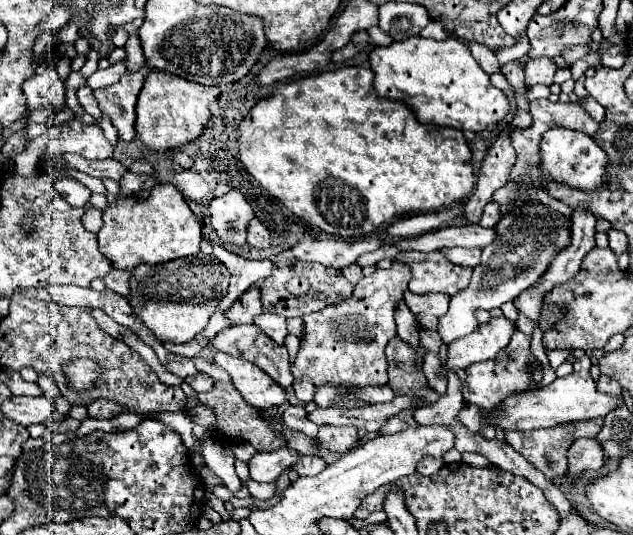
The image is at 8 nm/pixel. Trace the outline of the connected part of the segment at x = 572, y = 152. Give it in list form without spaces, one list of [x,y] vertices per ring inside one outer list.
[[[549,130],[541,140],[541,170],[547,172],[549,180],[565,182],[579,190],[597,190],[597,186],[605,182],[605,154],[587,134]]]

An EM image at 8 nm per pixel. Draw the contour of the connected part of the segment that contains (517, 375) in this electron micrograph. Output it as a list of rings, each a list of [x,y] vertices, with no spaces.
[[[517,330],[509,346],[501,350],[501,360],[485,360],[485,362],[471,364],[467,370],[467,378],[463,382],[463,396],[471,396],[471,402],[479,404],[479,410],[489,412],[499,402],[503,402],[507,396],[527,390],[531,386],[531,370],[527,370],[527,364],[533,360],[533,356],[525,350],[525,346],[529,344],[531,344],[531,338]]]

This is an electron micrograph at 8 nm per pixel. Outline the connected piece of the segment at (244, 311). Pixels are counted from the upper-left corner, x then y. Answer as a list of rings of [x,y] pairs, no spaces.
[[[253,286],[249,288],[223,316],[231,320],[233,326],[237,324],[253,324],[253,318],[257,314],[263,314],[263,306],[261,306],[261,296],[259,296],[259,288]]]

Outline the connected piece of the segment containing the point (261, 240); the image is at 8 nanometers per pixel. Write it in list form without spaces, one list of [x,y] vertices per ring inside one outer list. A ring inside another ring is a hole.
[[[253,218],[247,226],[247,242],[253,248],[269,248],[271,246],[271,236],[269,230],[259,222],[259,218]]]

